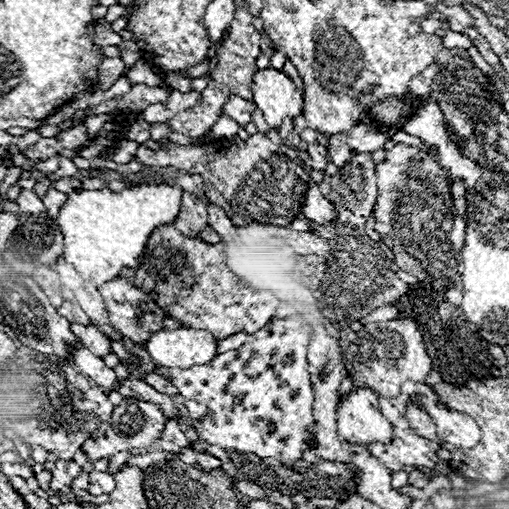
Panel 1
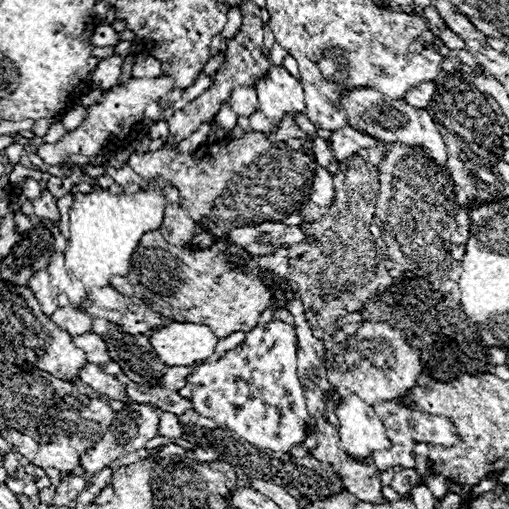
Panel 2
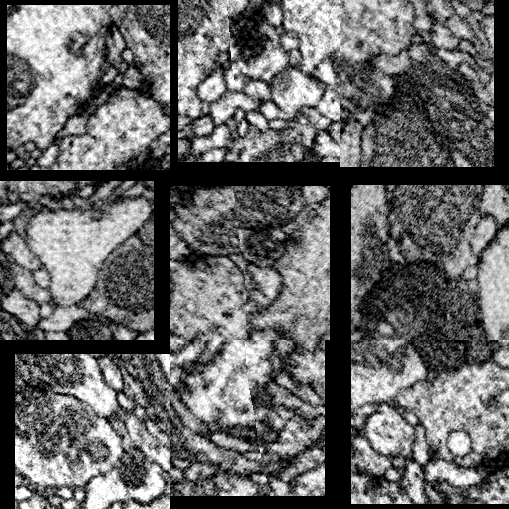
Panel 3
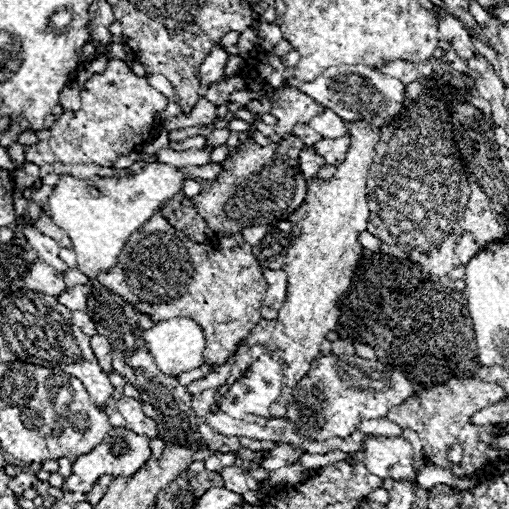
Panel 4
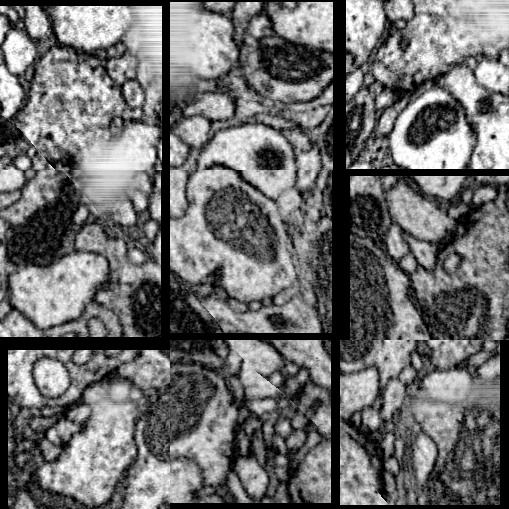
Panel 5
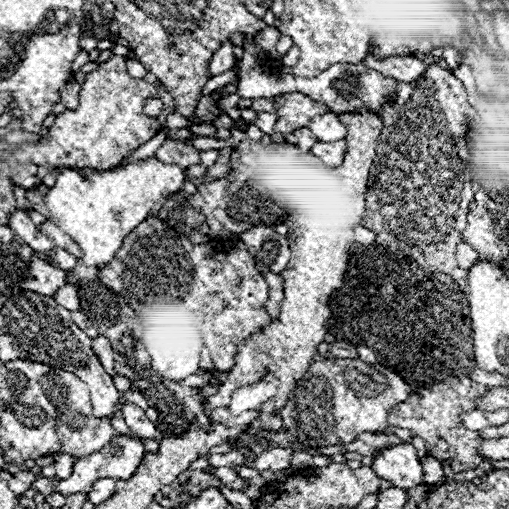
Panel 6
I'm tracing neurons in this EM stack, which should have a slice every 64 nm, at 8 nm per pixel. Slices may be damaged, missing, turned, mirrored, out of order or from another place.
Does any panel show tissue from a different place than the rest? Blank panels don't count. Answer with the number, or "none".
5

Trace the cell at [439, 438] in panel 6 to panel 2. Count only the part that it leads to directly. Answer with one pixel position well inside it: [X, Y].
[498, 432]

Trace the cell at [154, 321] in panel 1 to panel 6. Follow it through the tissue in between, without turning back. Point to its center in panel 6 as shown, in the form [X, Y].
[69, 296]

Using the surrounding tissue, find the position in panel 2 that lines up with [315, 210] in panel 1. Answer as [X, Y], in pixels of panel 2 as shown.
[319, 199]

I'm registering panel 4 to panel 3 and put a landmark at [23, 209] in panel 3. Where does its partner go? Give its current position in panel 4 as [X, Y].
[48, 182]

